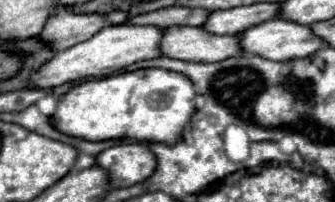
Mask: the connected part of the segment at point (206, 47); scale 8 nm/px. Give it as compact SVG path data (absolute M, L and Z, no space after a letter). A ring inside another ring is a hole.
M171 26L165 30L165 36L161 40L163 56L177 58L177 60L191 60L191 62L221 62L223 58L233 58L239 54L245 54L245 50L239 46L237 36L219 36L203 30L201 26Z

